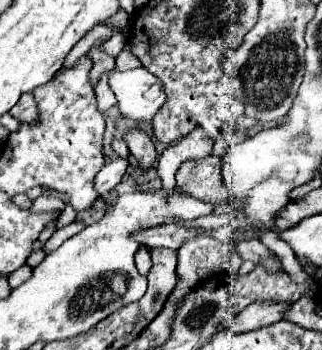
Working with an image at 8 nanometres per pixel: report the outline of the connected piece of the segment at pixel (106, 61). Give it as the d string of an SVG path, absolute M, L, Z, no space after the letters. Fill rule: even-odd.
M97 42L91 50L89 50L89 56L93 58L93 76L91 76L91 82L93 84L97 84L97 80L99 80L99 76L101 76L101 72L103 70L113 70L115 68L115 58L111 58L111 56L107 56L107 54L103 54L103 52L99 52L97 50L97 46L99 46L101 42Z

